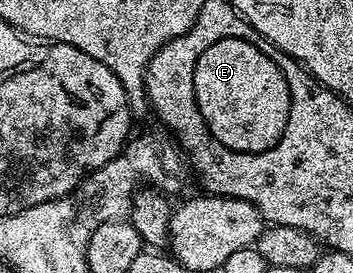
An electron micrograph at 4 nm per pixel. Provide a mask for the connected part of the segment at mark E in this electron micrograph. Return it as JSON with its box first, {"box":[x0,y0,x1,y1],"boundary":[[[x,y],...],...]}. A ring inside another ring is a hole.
{"box":[193,37,291,155],"boundary":[[[234,37],[215,41],[215,45],[207,45],[207,49],[203,49],[203,53],[197,56],[193,80],[199,113],[214,137],[227,149],[254,155],[271,149],[283,137],[291,109],[291,93],[276,58],[260,51],[255,44],[248,43],[249,41],[245,37]]]}

